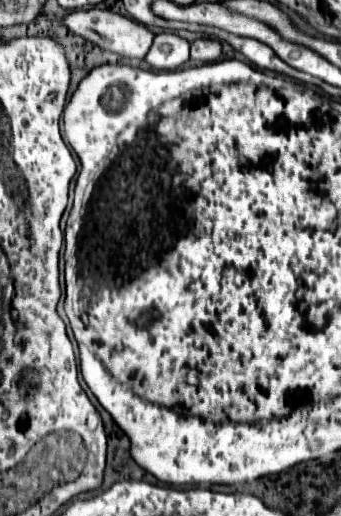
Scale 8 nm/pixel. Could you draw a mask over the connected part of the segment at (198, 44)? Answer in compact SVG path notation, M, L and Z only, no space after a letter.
M201 38L191 44L191 60L195 62L215 62L221 56L221 44L213 38Z

